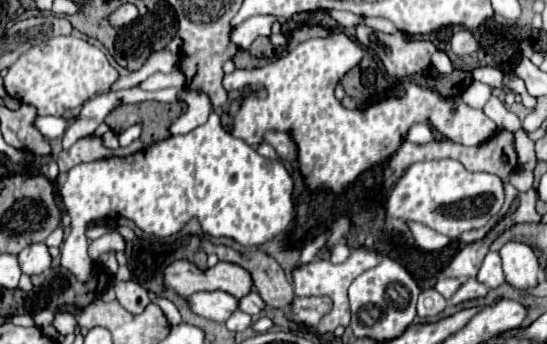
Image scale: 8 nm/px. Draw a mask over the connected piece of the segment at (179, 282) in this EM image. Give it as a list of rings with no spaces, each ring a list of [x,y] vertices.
[[[180,259],[164,269],[164,285],[182,297],[198,291],[226,291],[240,299],[252,289],[252,279],[234,263],[218,261],[214,267],[202,271],[188,259]]]

